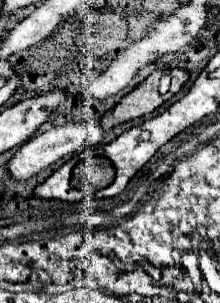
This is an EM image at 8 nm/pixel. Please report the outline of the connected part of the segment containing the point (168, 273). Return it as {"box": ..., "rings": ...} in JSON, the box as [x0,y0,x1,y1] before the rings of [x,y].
{"box":[158,264,185,285],"rings":[[[160,264],[158,266],[159,269],[162,271],[162,282],[163,283],[170,283],[172,285],[177,278],[181,278],[185,273],[184,268],[165,268],[165,264]]]}

